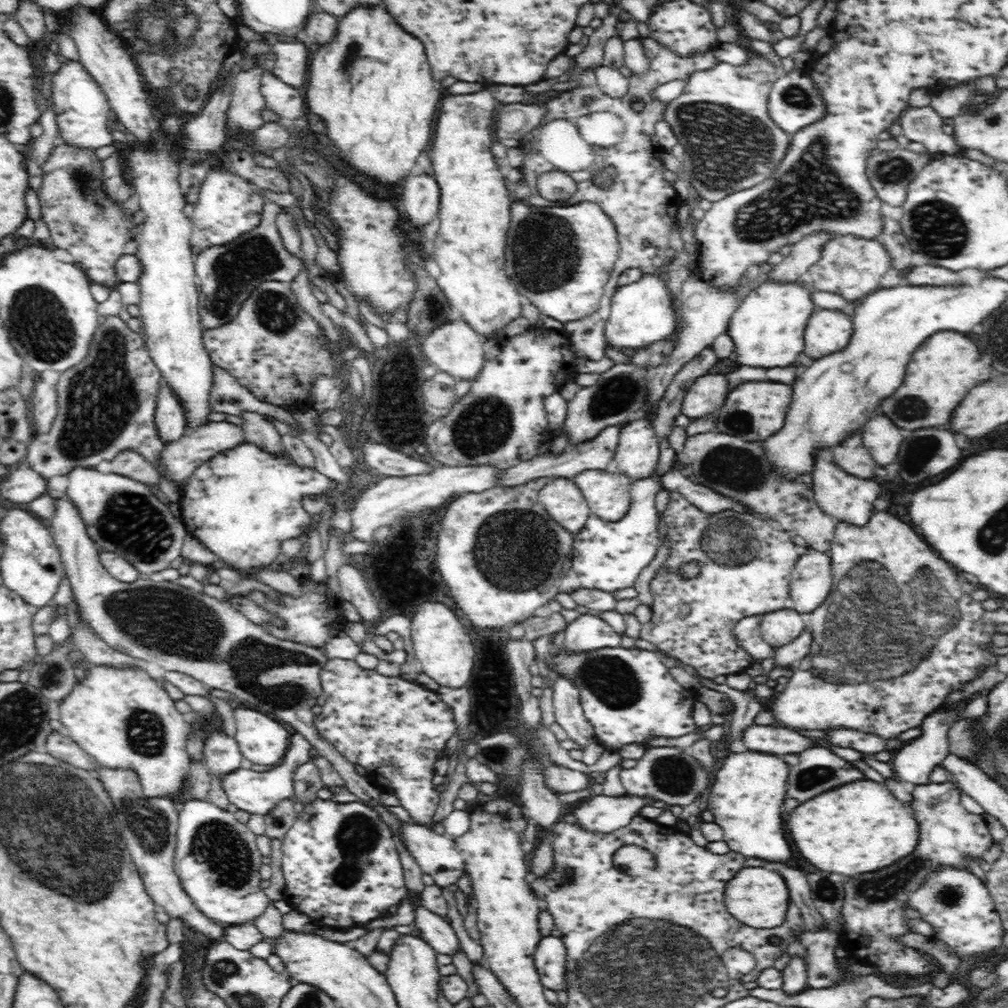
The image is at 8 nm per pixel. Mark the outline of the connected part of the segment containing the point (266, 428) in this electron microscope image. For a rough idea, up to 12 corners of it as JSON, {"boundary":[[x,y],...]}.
{"boundary":[[241,414],[245,438],[266,452],[281,453],[281,435],[263,414]]}

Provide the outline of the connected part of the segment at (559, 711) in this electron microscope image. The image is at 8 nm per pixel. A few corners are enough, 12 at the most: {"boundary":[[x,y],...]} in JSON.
{"boundary":[[558,677],[552,689],[555,722],[578,744],[594,729],[580,693]]}

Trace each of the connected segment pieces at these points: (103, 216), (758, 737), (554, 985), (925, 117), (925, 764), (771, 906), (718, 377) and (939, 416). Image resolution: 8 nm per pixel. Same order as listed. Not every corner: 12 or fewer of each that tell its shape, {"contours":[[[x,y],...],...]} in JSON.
{"contours":[[[60,144],[41,220],[93,282],[116,289],[130,222],[98,192],[100,157]],[[750,724],[731,752],[759,750],[784,758],[818,746],[783,726]],[[542,937],[533,957],[544,988],[567,989],[567,950]],[[932,107],[908,108],[899,117],[902,134],[930,152],[962,150]],[[958,704],[928,715],[923,733],[902,745],[895,776],[912,785],[951,753],[948,732]],[[745,866],[726,882],[725,906],[752,928],[784,922],[788,886]],[[704,374],[684,395],[681,414],[714,415],[728,396],[722,374]],[[938,332],[878,406],[898,428],[940,426],[990,380],[976,344]]]}

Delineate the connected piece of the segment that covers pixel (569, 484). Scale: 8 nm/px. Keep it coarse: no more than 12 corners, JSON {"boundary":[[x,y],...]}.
{"boundary":[[550,478],[539,502],[572,534],[591,516],[582,491],[570,479]]}

